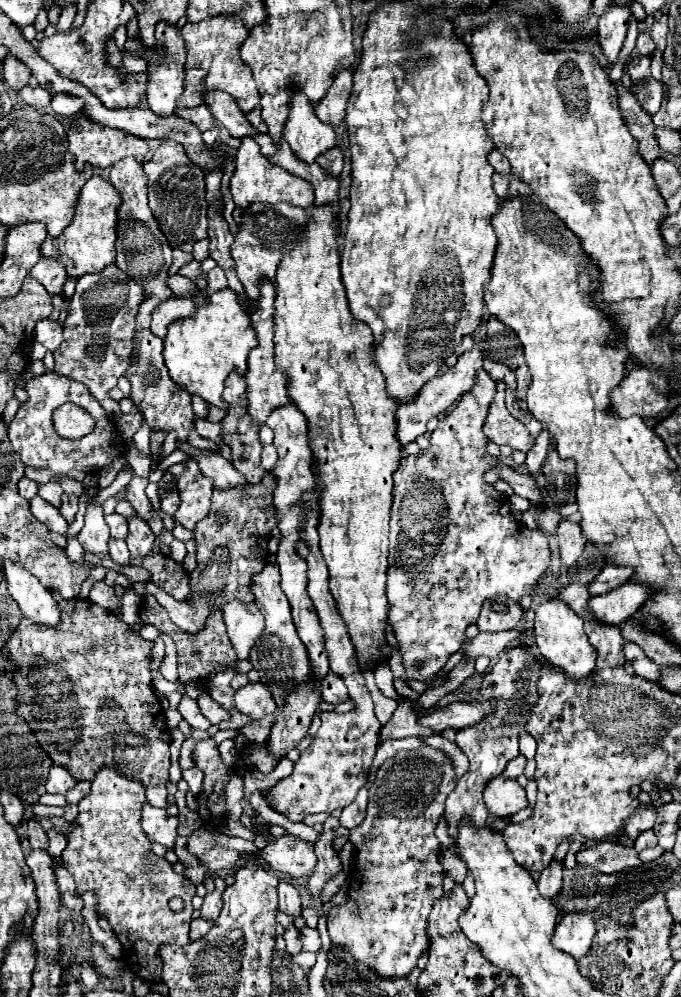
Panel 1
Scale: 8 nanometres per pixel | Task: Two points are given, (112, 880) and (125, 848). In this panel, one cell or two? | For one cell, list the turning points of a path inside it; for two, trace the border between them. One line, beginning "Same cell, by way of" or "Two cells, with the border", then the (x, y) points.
Same cell, by way of (109, 871)

